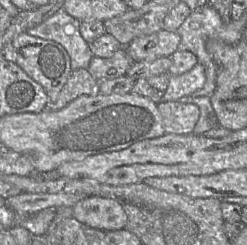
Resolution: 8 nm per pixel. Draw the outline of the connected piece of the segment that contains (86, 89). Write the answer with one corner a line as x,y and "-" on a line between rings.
88,69
74,70
70,73
57,100
52,104
47,102
47,108
52,111
57,111
64,108
79,96
98,95
98,84
99,81
89,73

